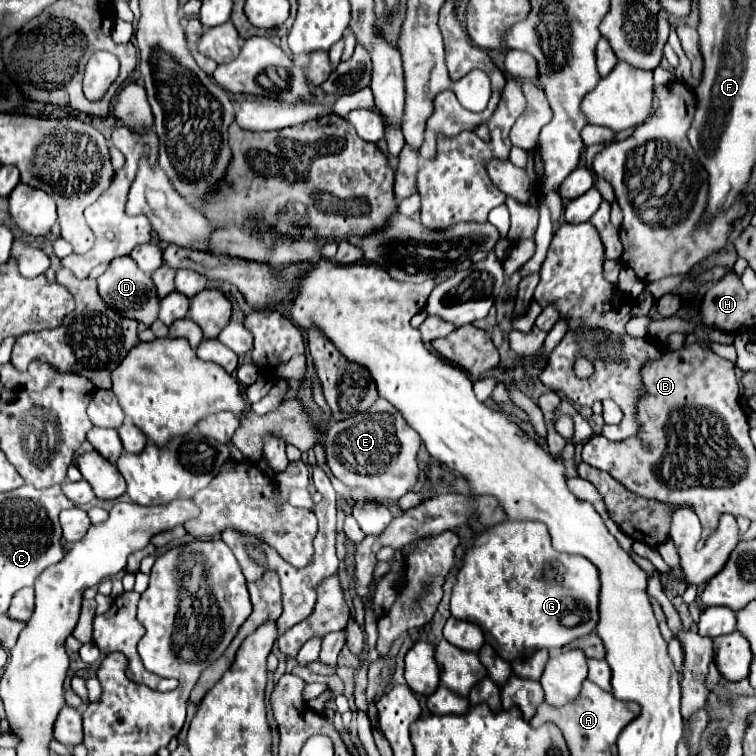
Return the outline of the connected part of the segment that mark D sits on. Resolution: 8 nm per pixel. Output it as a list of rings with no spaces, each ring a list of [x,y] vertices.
[[[116,257],[110,263],[110,267],[106,269],[106,273],[98,277],[98,293],[118,313],[122,313],[124,317],[136,319],[136,321],[144,323],[146,327],[150,327],[158,319],[160,299],[158,299],[156,287],[152,283],[150,275],[146,275],[144,271],[140,271],[138,265],[130,257]]]

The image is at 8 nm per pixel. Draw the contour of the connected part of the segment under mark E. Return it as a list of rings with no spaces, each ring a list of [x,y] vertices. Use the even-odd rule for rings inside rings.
[[[378,399],[368,411],[364,411],[360,415],[354,415],[346,421],[338,421],[338,423],[332,421],[328,431],[326,431],[326,453],[328,453],[328,467],[332,469],[332,473],[338,479],[342,479],[344,485],[364,487],[380,499],[394,499],[396,501],[416,485],[416,481],[418,481],[416,457],[418,457],[420,447],[422,447],[420,435],[412,427],[408,427],[402,413],[398,413],[398,409],[392,403],[388,403],[386,399]],[[390,437],[396,437],[398,451],[396,451],[396,447],[394,447],[394,451],[390,451],[392,441],[386,441]]]

